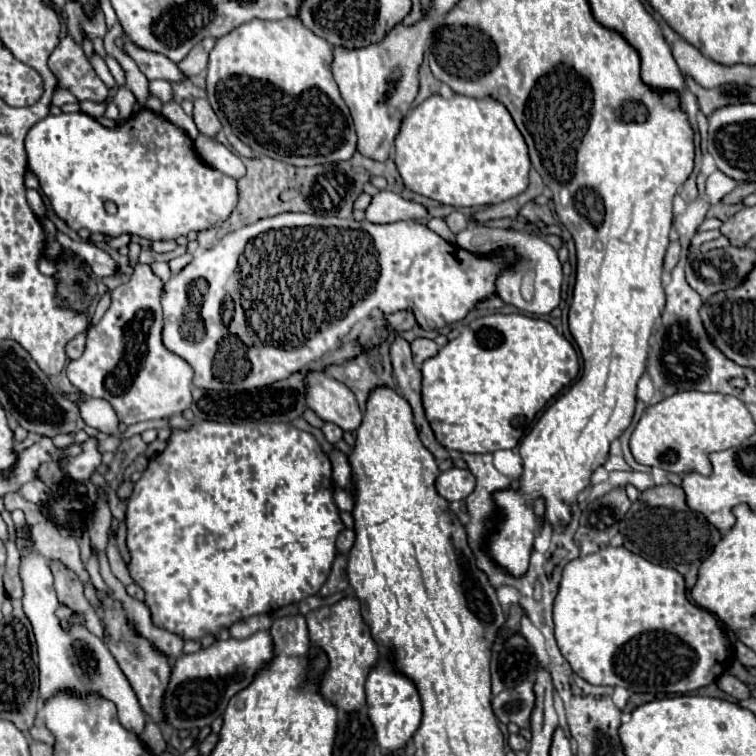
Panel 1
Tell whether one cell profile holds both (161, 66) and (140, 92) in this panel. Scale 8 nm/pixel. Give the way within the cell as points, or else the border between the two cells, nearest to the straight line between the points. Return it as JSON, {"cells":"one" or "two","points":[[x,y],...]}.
{"cells":"two","points":[[125,54],[135,61],[148,80]]}

